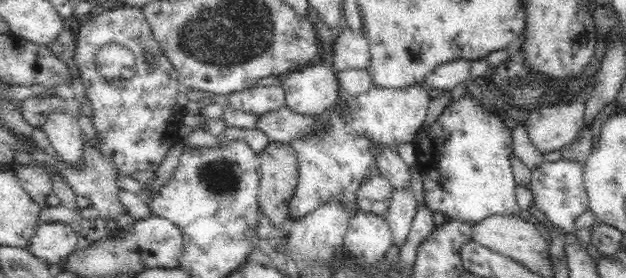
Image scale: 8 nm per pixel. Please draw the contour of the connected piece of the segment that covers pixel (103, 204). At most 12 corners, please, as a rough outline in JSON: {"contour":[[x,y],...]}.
{"contour":[[82,135],[86,167],[60,173],[76,197],[88,197],[104,222],[126,209],[119,173]]}

